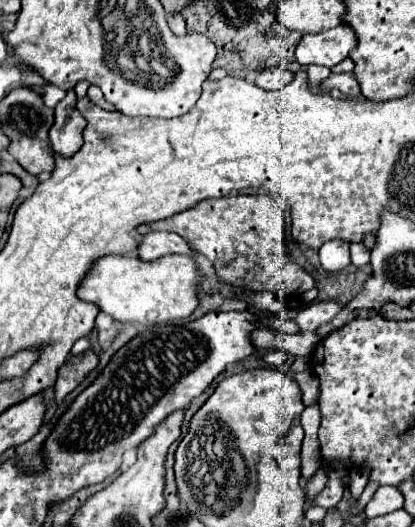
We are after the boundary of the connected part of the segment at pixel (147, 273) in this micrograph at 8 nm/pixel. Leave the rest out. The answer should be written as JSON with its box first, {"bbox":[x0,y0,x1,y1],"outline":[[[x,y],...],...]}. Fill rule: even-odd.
{"bbox":[77,254,199,326],"outline":[[[107,254],[95,262],[81,280],[77,296],[99,306],[115,322],[139,322],[145,326],[165,324],[187,318],[197,308],[199,268],[191,256],[163,256],[153,262],[143,262],[135,254]]]}

